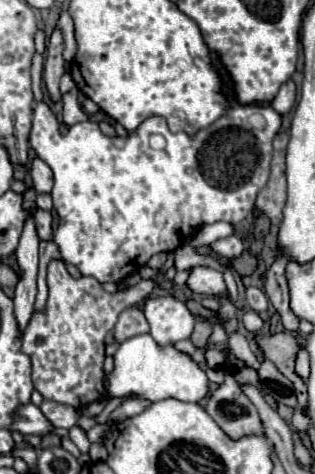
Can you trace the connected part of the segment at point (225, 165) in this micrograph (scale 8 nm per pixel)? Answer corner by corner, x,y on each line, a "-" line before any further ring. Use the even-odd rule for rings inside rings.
40,101
34,109
30,145
54,173
52,201
60,215
60,225
52,241
58,243
64,261
76,265
82,275
90,275
100,283
120,283
130,273
140,271
152,255
170,253
188,243
200,225
216,221
240,223
254,209
258,191
268,183
272,139
278,129
280,115
270,105
234,103
220,119
192,137
186,135
186,131
172,133
166,119
156,115
144,119
138,129
128,131
126,137
108,137
100,131
98,123
92,121
76,123
66,135
60,135
54,113
-
154,133
166,139
166,147
160,151
148,145

